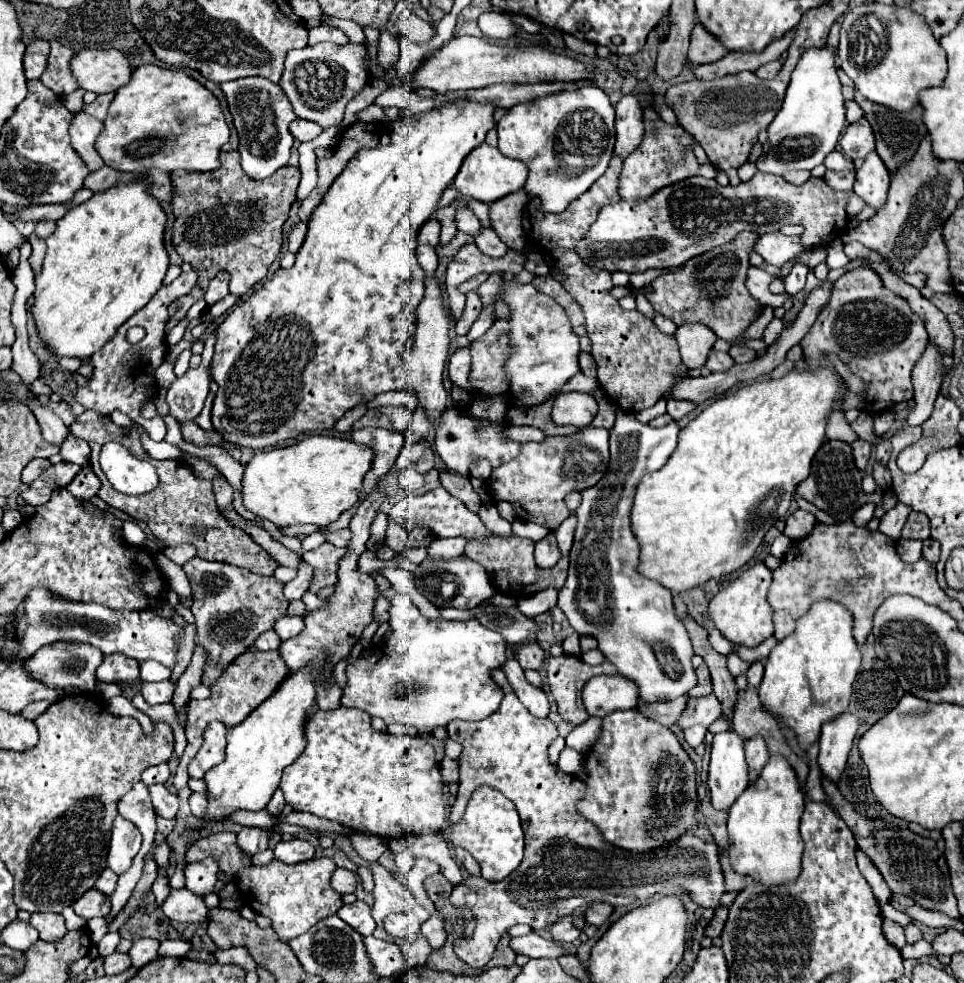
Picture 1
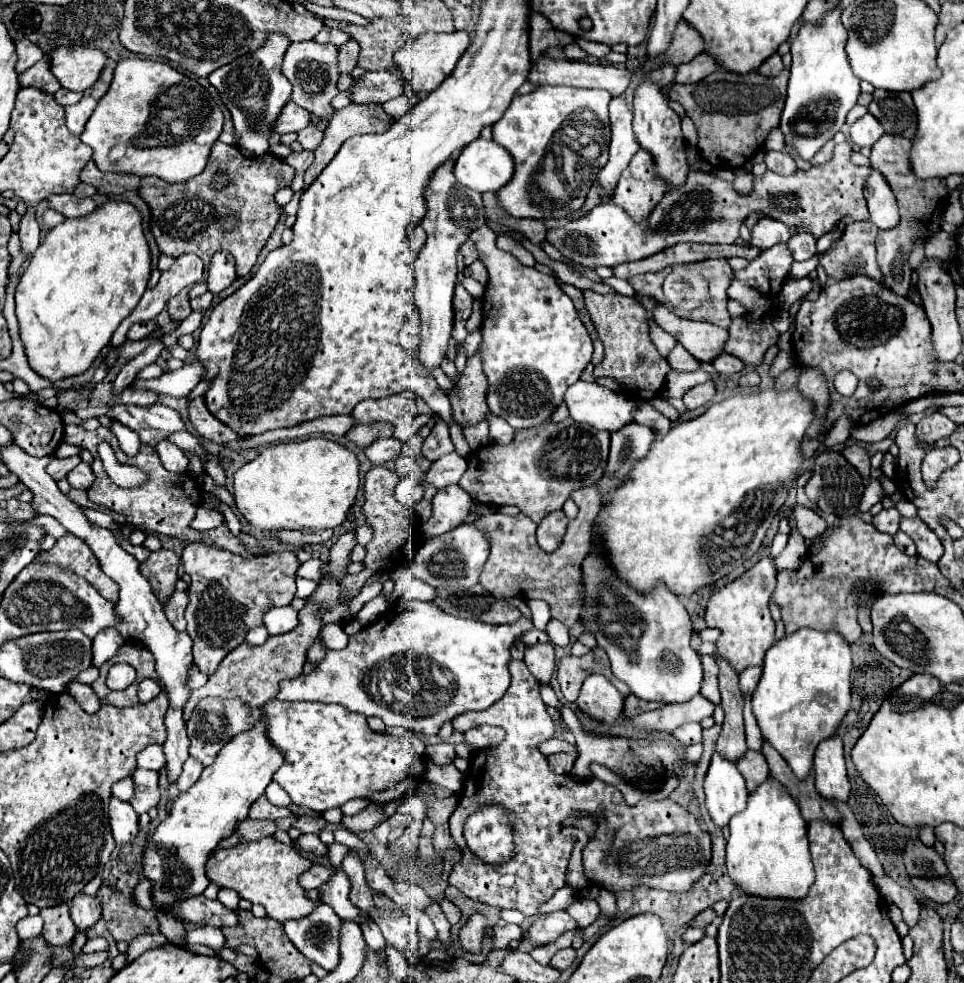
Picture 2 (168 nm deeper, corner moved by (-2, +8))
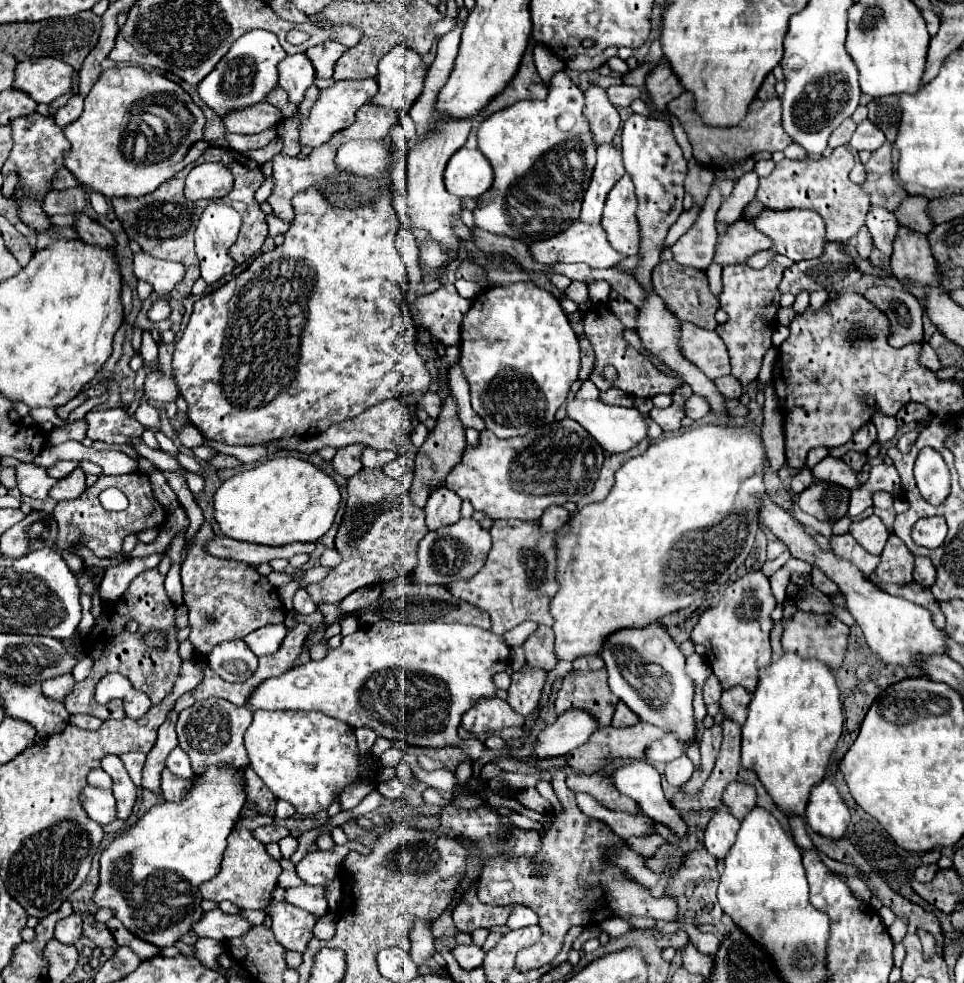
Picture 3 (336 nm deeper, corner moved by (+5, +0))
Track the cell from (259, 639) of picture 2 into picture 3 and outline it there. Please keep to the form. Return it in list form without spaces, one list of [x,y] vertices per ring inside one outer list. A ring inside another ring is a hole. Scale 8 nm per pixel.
[[[238,639],[218,645],[218,649],[210,653],[208,665],[224,681],[240,683],[252,677],[258,665],[258,657],[248,649],[248,645],[242,639]]]

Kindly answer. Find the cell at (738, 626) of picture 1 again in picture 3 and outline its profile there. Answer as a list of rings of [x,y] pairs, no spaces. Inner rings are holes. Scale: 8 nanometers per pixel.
[[[752,571],[728,585],[718,605],[700,615],[690,639],[706,647],[706,659],[710,667],[714,663],[712,671],[724,689],[740,685],[748,693],[754,693],[758,685],[758,671],[770,665],[772,657],[770,631],[774,621],[770,615],[774,607],[776,599],[772,595],[768,577],[762,571]]]

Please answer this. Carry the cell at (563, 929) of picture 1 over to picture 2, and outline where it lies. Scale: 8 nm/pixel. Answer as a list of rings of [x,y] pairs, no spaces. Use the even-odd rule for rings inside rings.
[[[555,911],[549,915],[537,915],[533,919],[529,919],[529,937],[533,941],[533,945],[547,945],[553,943],[559,935],[577,929],[575,919],[567,913],[567,911]]]

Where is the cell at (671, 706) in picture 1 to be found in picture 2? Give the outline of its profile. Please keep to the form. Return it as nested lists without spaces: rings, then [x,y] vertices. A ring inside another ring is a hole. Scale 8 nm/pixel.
[[[629,695],[627,699],[625,699],[625,709],[623,709],[623,713],[627,715],[627,717],[637,717],[637,715],[641,715],[641,713],[647,713],[647,711],[653,711],[653,709],[659,709],[663,703],[653,703],[653,701],[643,701],[643,699],[639,699],[639,697],[635,697],[635,695]]]

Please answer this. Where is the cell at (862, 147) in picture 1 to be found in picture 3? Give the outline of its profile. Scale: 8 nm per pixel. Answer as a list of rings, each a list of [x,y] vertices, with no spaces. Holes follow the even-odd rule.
[[[866,119],[866,121],[862,121],[862,123],[858,125],[856,133],[852,135],[850,147],[856,149],[856,151],[874,151],[874,149],[882,147],[884,141],[886,141],[884,133]]]

